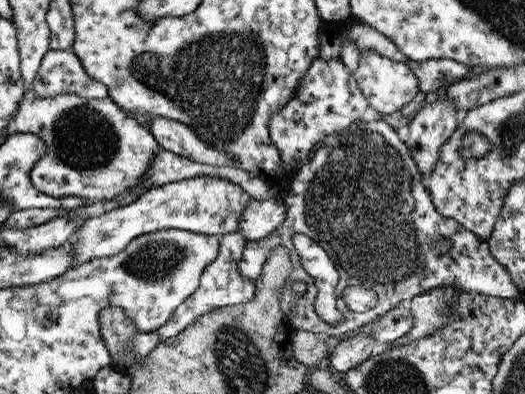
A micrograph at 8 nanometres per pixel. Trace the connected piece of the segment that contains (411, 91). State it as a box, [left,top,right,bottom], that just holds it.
[352,50,419,115]

